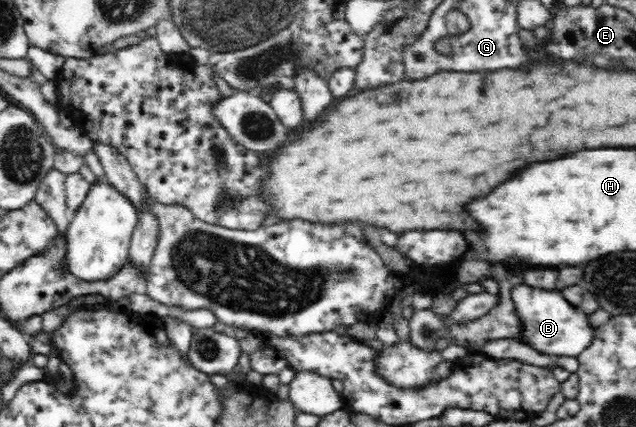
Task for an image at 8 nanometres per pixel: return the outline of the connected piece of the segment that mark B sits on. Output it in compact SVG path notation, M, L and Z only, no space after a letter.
M530 286L512 288L515 316L522 322L522 342L530 344L540 354L549 354L552 358L559 356L577 357L590 346L595 334L594 327L587 323L587 314L580 308L572 306L558 292L544 292Z

